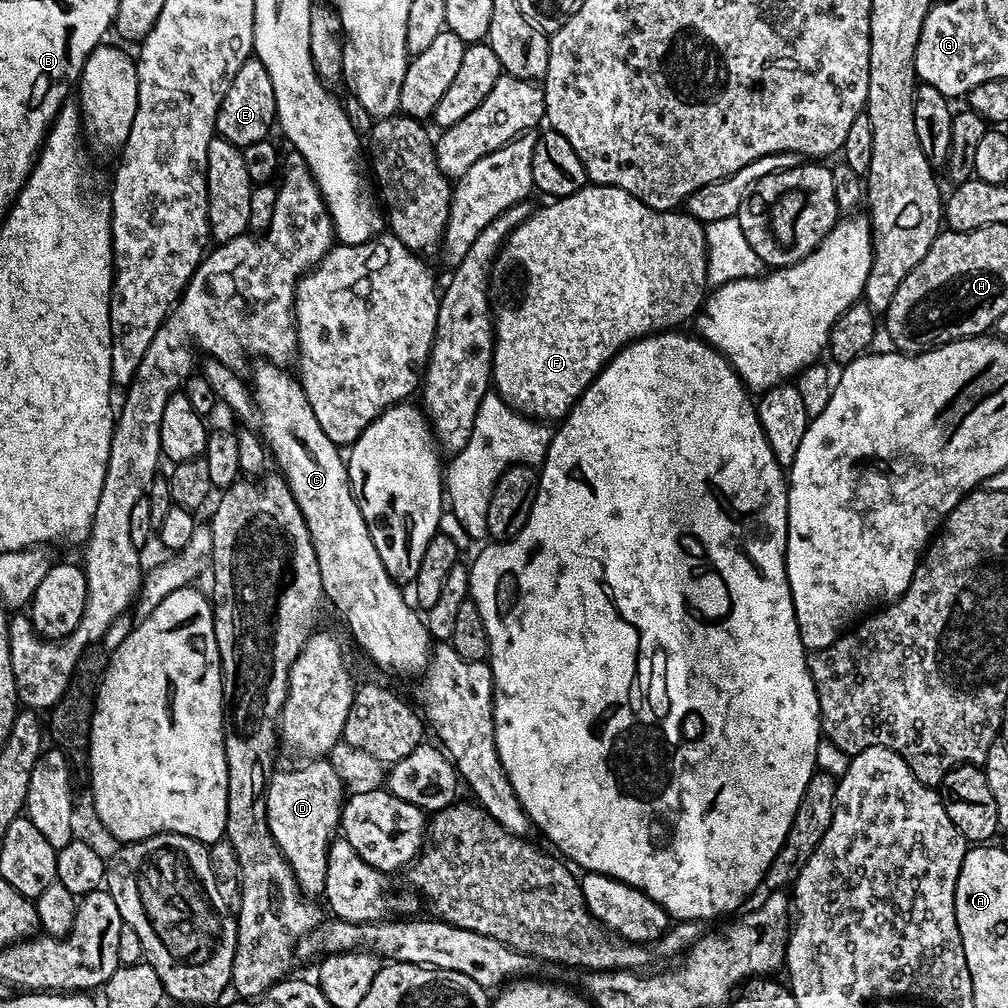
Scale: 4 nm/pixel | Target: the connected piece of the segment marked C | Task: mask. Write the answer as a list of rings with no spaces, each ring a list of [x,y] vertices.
[[[257,364],[260,365],[252,372],[250,391],[260,412],[258,424],[262,429],[262,439],[271,459],[272,456],[276,459],[276,464],[280,467],[277,469],[288,483],[288,489],[294,494],[294,502],[298,502],[298,510],[302,510],[304,521],[310,530],[327,603],[332,603],[344,615],[353,638],[364,647],[365,654],[378,667],[393,668],[396,672],[419,673],[428,667],[434,651],[434,641],[428,635],[428,625],[422,619],[421,613],[409,601],[409,605],[404,601],[404,596],[400,593],[401,585],[392,580],[378,556],[374,542],[371,541],[370,530],[367,529],[366,519],[362,516],[358,502],[348,485],[348,465],[341,449],[334,442],[330,442],[330,438],[326,438],[326,430],[318,426],[318,418],[314,418],[314,410],[310,410],[310,402],[299,379],[293,373],[291,376],[287,372],[289,369],[279,364]]]

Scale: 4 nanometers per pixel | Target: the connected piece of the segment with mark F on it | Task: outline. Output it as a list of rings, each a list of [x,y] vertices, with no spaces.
[[[589,183],[582,190],[569,196],[562,196],[548,202],[545,208],[537,207],[531,216],[526,217],[505,240],[492,265],[491,274],[528,276],[528,296],[520,308],[511,308],[505,312],[494,312],[494,343],[492,345],[492,384],[495,391],[517,412],[541,422],[559,422],[567,416],[574,402],[588,389],[588,383],[603,370],[609,360],[618,352],[644,336],[658,332],[679,329],[688,319],[699,313],[705,299],[708,279],[706,278],[706,242],[704,241],[704,225],[687,211],[673,210],[659,212],[646,206],[634,194],[626,194],[626,190]]]

